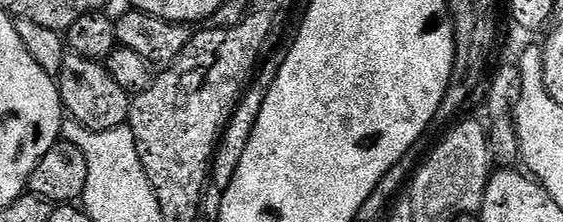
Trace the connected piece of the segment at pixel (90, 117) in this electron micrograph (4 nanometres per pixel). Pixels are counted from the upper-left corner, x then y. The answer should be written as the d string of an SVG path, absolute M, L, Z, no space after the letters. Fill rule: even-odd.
M72 51L66 52L63 67L55 74L55 80L64 112L84 129L93 133L111 131L128 122L131 94L115 83L102 62L81 57Z

